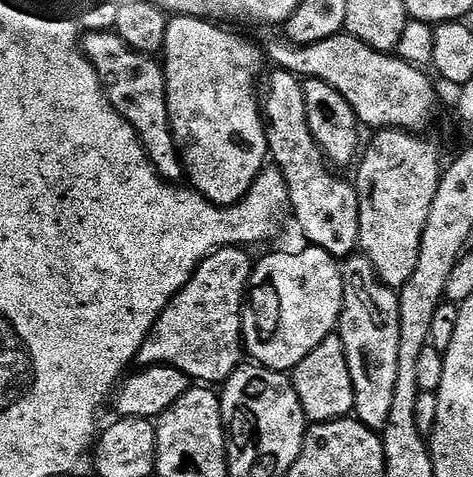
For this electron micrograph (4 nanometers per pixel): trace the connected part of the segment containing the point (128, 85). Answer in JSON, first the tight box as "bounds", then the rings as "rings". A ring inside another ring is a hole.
{"bounds":[82,31,185,184],"rings":[[[89,31],[83,36],[82,46],[84,55],[94,65],[94,69],[98,73],[110,105],[114,105],[114,109],[136,131],[136,136],[140,139],[140,144],[143,145],[144,151],[148,154],[148,160],[152,163],[152,168],[169,183],[179,184],[185,178],[184,166],[180,160],[180,154],[176,152],[176,142],[168,120],[166,77],[163,66],[153,56],[138,53],[133,47],[126,45],[126,41],[122,41],[122,37],[112,31]]]}

